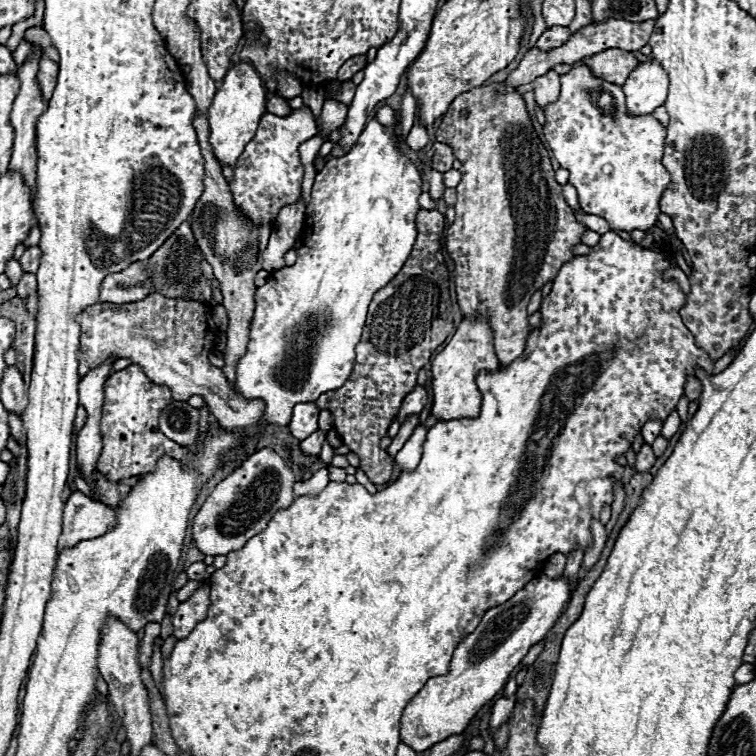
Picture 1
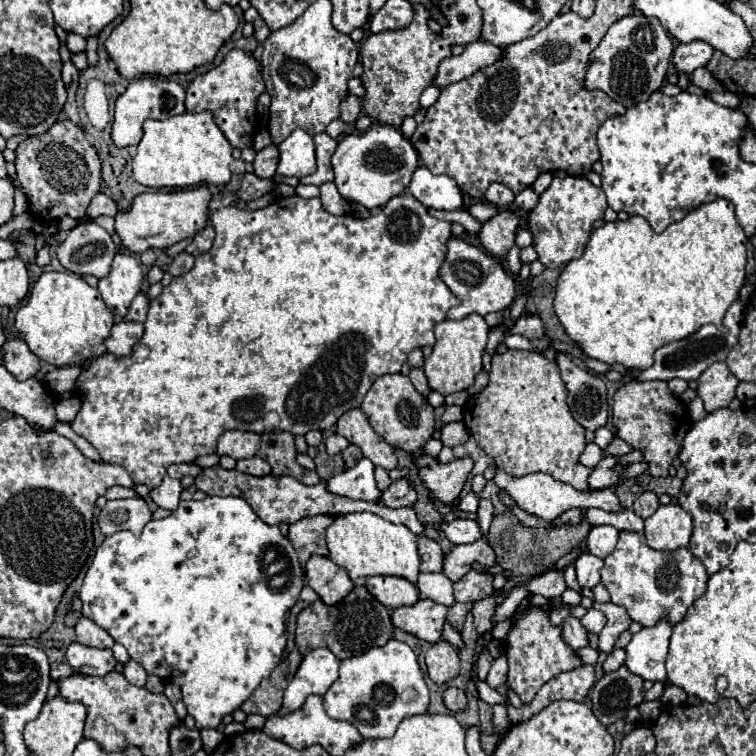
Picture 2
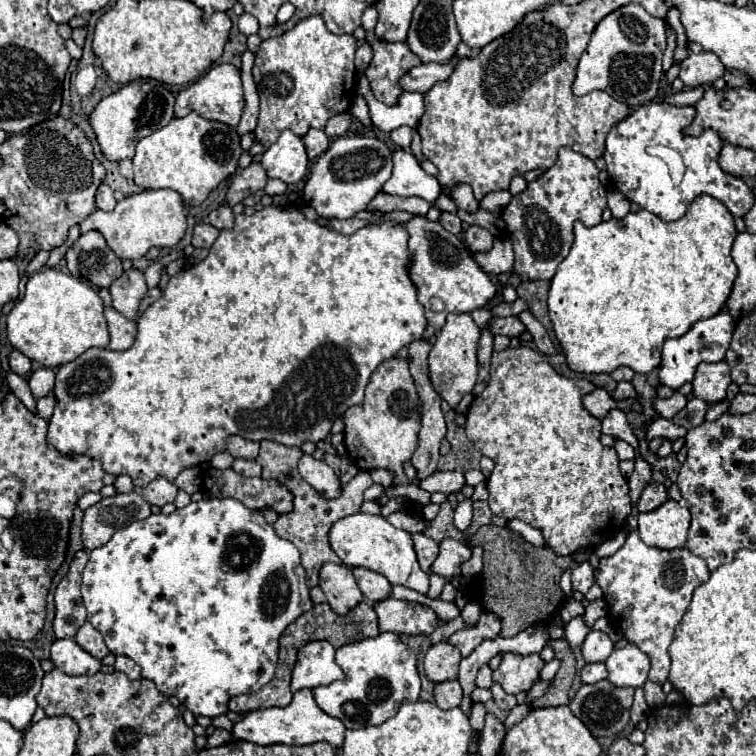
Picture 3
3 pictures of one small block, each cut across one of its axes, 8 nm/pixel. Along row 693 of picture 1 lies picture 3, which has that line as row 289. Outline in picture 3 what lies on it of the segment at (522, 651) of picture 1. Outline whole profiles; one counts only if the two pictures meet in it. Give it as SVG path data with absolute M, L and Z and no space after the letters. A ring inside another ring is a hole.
M416 216L406 226L410 232L408 246L414 254L410 266L410 278L418 288L418 302L426 308L426 318L428 318L426 336L432 338L434 332L438 332L444 326L448 314L464 314L464 312L474 312L476 308L484 308L496 296L498 286L476 264L466 244L462 244L454 234L444 230L440 222L430 222L424 216ZM432 298L440 298L444 310L440 312L432 310L430 306Z

